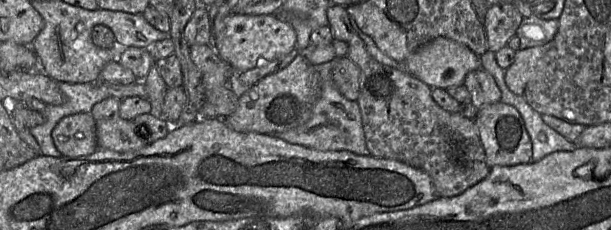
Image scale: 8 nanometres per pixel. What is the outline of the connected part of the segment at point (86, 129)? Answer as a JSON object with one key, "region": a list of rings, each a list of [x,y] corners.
{"region":[[[77,113],[62,118],[52,131],[55,147],[62,156],[85,157],[98,148],[96,120],[91,113]]]}

